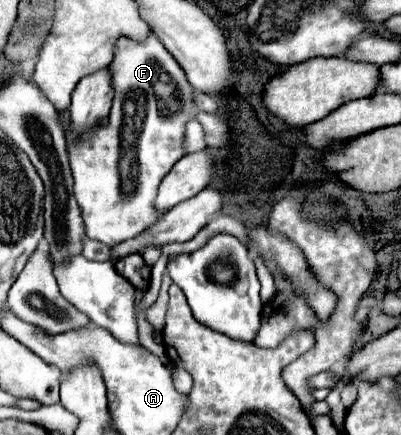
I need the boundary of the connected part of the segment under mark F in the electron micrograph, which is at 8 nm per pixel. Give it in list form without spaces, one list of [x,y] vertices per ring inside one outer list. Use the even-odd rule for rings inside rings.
[[[149,34],[141,42],[117,40],[117,52],[113,52],[109,72],[115,90],[109,122],[83,134],[81,140],[71,146],[69,162],[75,180],[75,198],[81,208],[87,236],[103,244],[119,244],[139,236],[161,216],[161,212],[155,210],[153,200],[161,178],[181,156],[185,156],[185,124],[195,118],[197,106],[193,102],[193,86],[187,82],[185,72],[155,34]],[[125,150],[133,150],[129,162],[135,166],[133,176],[137,176],[131,192],[123,190],[121,178],[125,176],[121,172]]]

